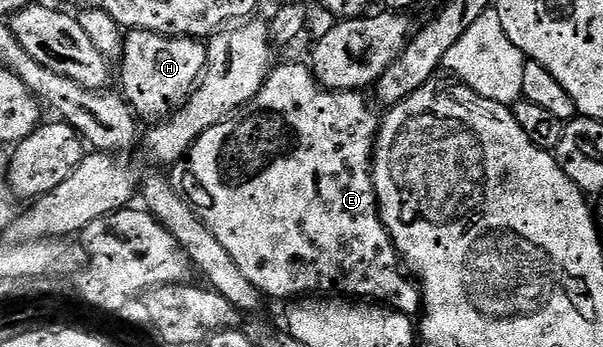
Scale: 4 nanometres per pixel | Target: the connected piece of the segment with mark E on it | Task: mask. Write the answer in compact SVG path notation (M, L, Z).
M307 63L273 67L268 81L247 104L243 114L233 115L221 124L215 124L213 128L206 130L206 134L198 137L187 156L175 165L174 183L180 195L202 218L202 222L206 222L210 234L214 234L214 238L218 238L218 242L226 246L230 258L238 262L238 270L242 270L242 274L246 274L246 278L250 278L250 282L254 282L254 286L258 286L265 297L300 298L305 294L343 294L348 298L383 304L404 316L415 317L422 308L420 285L411 275L406 274L394 242L380 220L380 208L376 205L376 191L372 181L372 152L376 149L376 136L380 133L382 116L368 105L364 96L367 95L363 91L331 92L329 88L324 88L316 81L316 75Z

